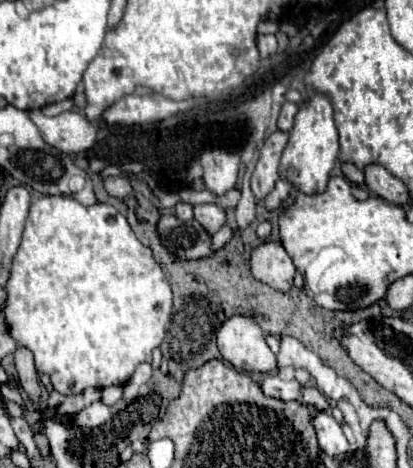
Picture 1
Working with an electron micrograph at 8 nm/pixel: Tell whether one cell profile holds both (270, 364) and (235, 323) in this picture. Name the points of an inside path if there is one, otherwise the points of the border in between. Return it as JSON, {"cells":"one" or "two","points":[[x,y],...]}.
{"cells":"one","points":[[247,335]]}

